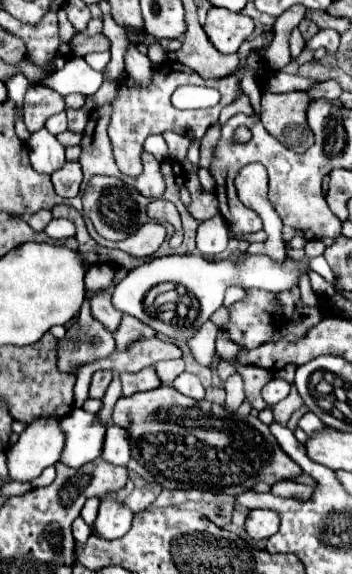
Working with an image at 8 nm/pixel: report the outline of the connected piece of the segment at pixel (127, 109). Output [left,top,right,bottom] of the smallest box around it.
[108,60,246,176]

